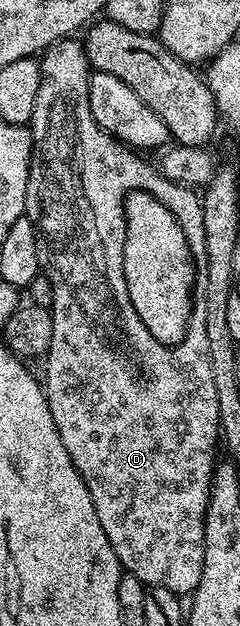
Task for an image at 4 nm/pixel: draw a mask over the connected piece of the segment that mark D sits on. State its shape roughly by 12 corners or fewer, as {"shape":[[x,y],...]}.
{"shape":[[39,63],[49,413],[126,574],[187,597],[220,446],[205,317],[155,343],[119,195],[192,188]]}

